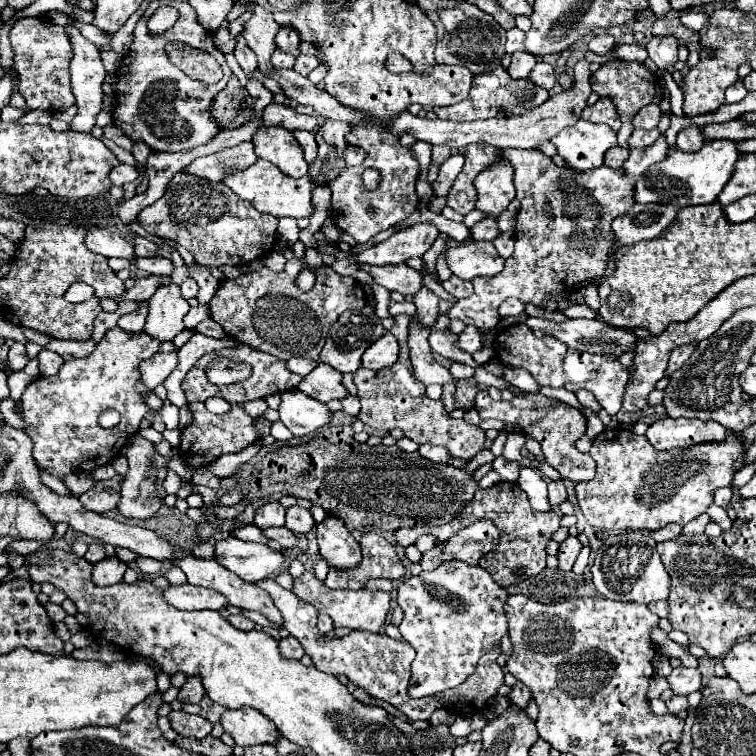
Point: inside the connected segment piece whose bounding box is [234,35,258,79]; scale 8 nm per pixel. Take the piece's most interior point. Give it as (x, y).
(246, 60)

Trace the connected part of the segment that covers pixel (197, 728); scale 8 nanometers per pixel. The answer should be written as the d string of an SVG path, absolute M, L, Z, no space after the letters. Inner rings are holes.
M172 711L168 719L170 719L172 729L184 737L204 739L212 731L212 723L202 715L188 715L184 711Z

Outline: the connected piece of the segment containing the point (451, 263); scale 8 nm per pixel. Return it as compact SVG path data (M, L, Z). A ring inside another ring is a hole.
M460 243L448 251L448 267L452 273L464 281L472 281L474 277L490 277L498 275L504 269L504 259L498 255L492 243Z

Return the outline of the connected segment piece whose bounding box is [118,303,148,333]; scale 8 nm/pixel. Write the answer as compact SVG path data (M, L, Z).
M140 303L138 311L136 313L130 313L130 315L122 315L120 321L118 321L118 327L122 331L130 331L130 333L140 333L144 329L144 321L146 321L146 313L148 313L148 307L146 303Z

